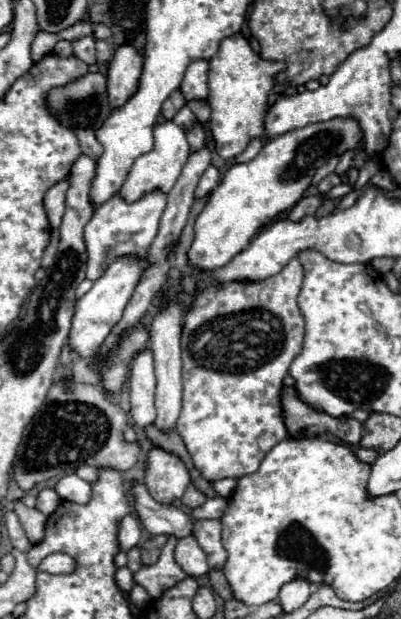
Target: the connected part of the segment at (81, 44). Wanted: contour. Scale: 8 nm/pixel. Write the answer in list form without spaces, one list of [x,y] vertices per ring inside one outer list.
[[[87,35],[79,41],[73,41],[73,55],[79,57],[81,61],[85,61],[87,65],[95,63],[95,39],[93,39],[93,35]]]

